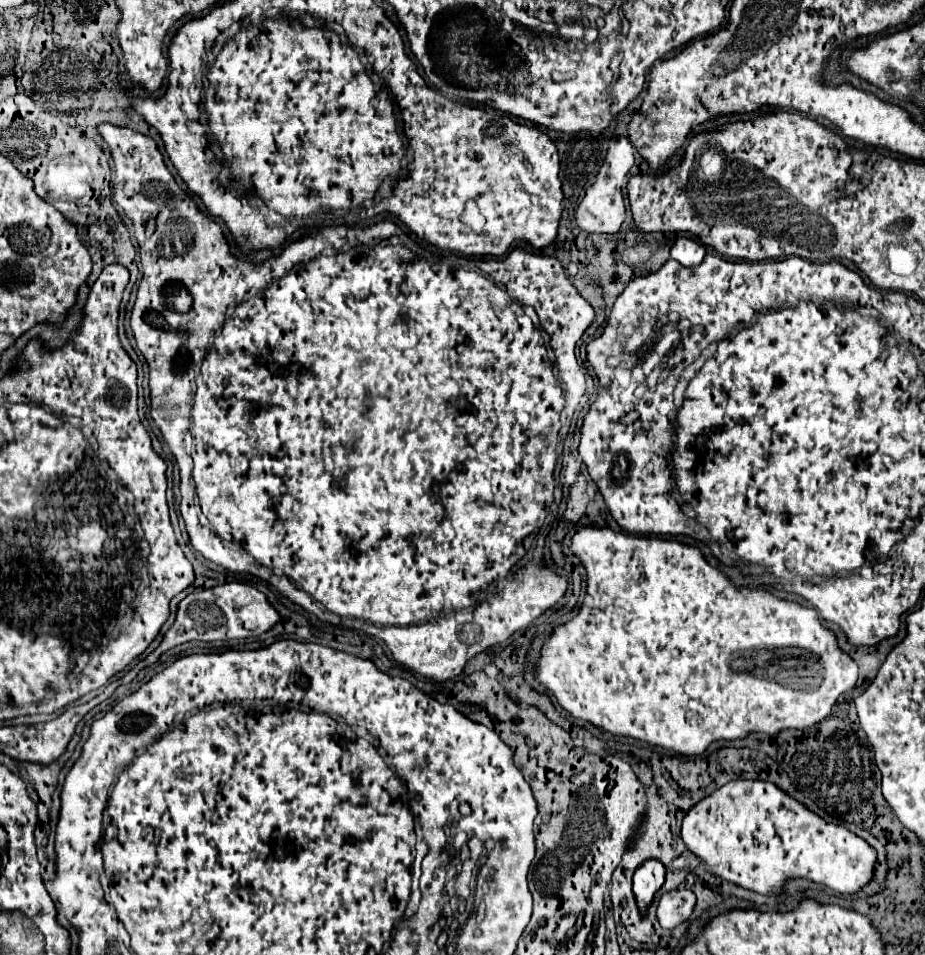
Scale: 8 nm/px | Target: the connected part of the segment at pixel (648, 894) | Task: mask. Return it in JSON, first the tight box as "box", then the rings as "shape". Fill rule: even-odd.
{"box":[633,861,665,915],"shape":[[[647,861],[643,863],[635,875],[633,875],[633,893],[637,899],[637,907],[641,915],[647,915],[647,909],[651,907],[655,893],[661,889],[665,881],[665,869],[659,861]]]}

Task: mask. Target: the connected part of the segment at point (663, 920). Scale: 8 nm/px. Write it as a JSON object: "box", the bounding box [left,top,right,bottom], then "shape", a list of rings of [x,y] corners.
{"box":[657,889,695,929],"shape":[[[675,889],[661,897],[657,919],[663,929],[675,929],[685,923],[695,909],[695,895],[689,889]]]}

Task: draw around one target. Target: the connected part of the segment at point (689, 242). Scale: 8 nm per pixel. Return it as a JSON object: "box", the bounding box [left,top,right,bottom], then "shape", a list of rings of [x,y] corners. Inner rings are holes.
{"box":[671,237,705,267],"shape":[[[689,237],[677,239],[675,245],[671,247],[671,259],[681,263],[683,267],[695,267],[703,261],[703,257],[705,257],[705,247]]]}

